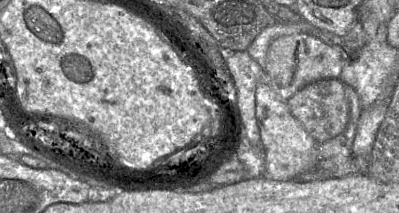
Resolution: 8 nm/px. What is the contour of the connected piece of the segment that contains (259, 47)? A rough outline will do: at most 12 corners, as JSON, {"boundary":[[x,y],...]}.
{"boundary":[[278,23],[266,27],[246,51],[265,71],[271,42],[305,33],[308,23]]}

